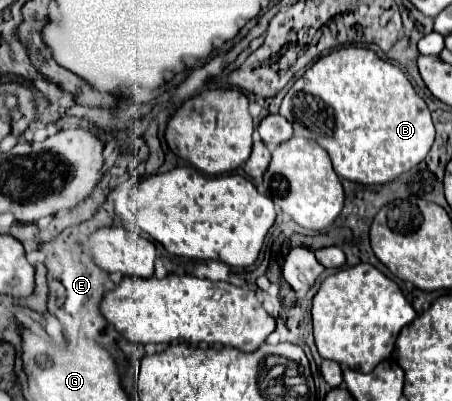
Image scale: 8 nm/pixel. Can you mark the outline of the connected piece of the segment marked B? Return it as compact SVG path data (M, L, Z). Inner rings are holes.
M348 46L318 58L286 92L280 106L280 116L292 124L294 136L314 140L330 154L334 172L340 178L358 184L392 182L400 174L418 166L434 142L434 124L426 102L418 96L398 66L380 60L372 50L366 48Z

